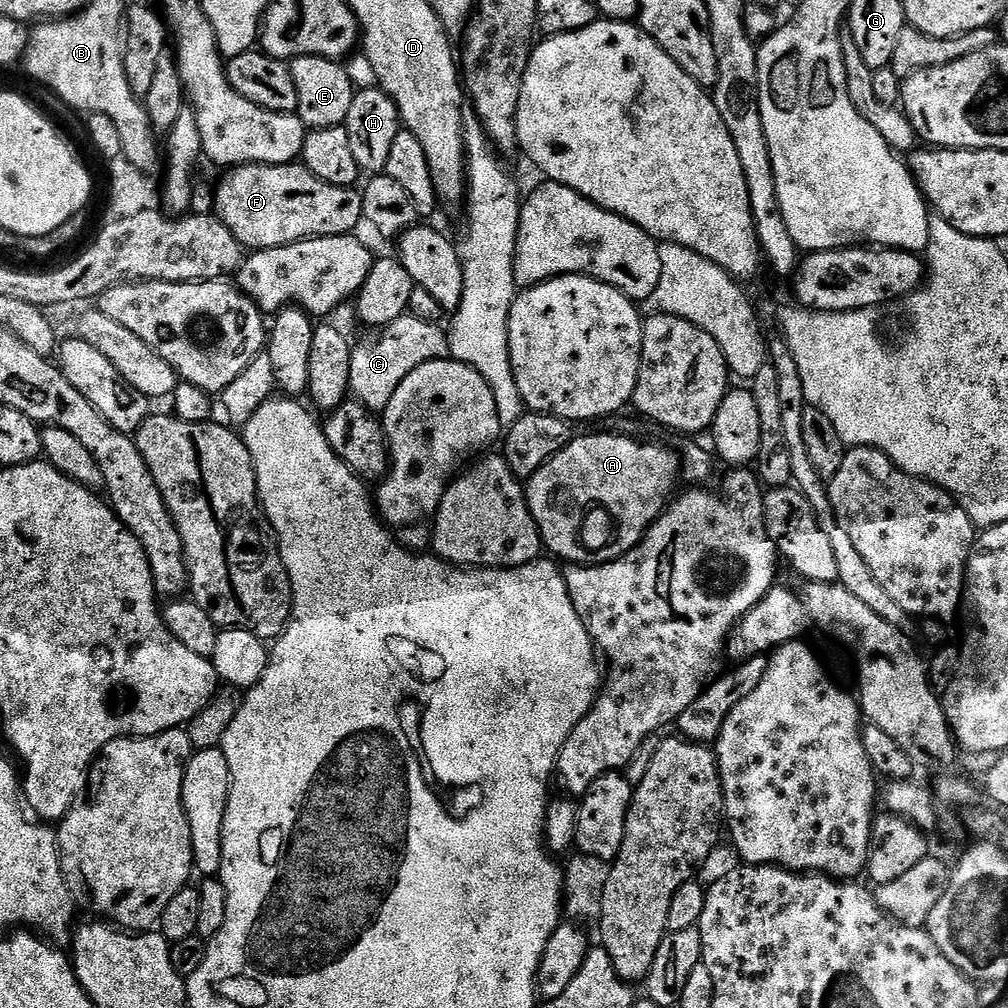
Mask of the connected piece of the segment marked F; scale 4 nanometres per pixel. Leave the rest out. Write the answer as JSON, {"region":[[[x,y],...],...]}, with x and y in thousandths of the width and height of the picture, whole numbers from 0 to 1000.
{"region":[[[291,161],[289,163],[239,163],[236,167],[223,170],[222,176],[218,179],[218,184],[214,187],[214,206],[213,213],[218,215],[218,219],[222,221],[228,228],[228,232],[232,232],[232,236],[236,236],[236,240],[242,243],[246,248],[257,248],[259,246],[279,246],[285,242],[291,242],[297,238],[307,236],[316,236],[319,234],[344,234],[354,229],[353,225],[359,222],[361,218],[361,195],[352,186],[336,187],[327,181],[319,181],[319,177],[315,177],[301,162]]]}

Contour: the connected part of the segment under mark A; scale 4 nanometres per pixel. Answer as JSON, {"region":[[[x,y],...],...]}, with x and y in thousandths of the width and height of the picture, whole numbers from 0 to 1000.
{"region":[[[606,428],[604,429],[605,430],[595,429],[592,433],[572,432],[570,435],[564,437],[562,443],[560,443],[549,456],[539,460],[522,480],[524,504],[527,506],[530,518],[536,527],[539,543],[543,545],[543,547],[545,544],[545,546],[549,548],[545,548],[549,553],[555,554],[557,557],[563,556],[560,558],[567,562],[577,560],[603,560],[605,557],[613,555],[614,552],[620,552],[623,547],[638,534],[643,523],[645,523],[645,521],[654,514],[655,509],[659,507],[661,501],[664,499],[665,493],[668,491],[667,483],[670,482],[671,476],[673,480],[673,473],[676,471],[672,449],[668,447],[666,443],[663,443],[663,445],[658,444],[655,440],[635,440],[639,438],[626,433],[617,433],[608,431]]]}

